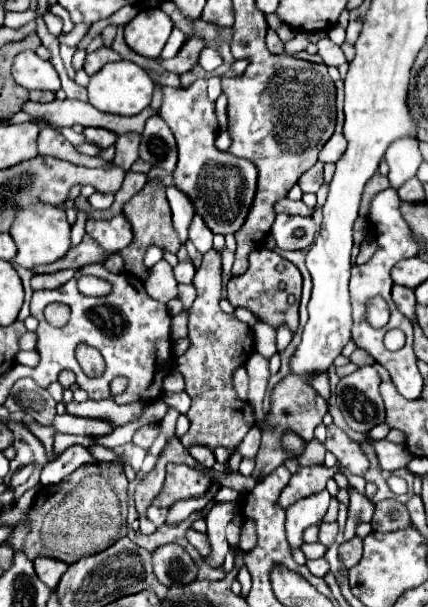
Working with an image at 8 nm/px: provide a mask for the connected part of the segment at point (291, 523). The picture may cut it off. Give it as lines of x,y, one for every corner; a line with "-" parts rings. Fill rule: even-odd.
323,490
315,496
307,496
297,500
293,506
287,508
287,542
291,548
297,548
303,544
303,530
313,524
321,524
325,512
329,508
329,492

